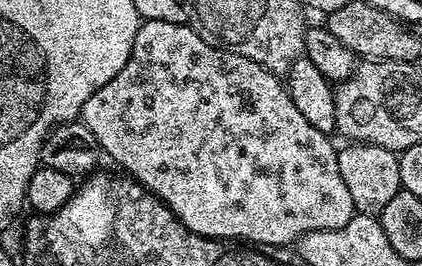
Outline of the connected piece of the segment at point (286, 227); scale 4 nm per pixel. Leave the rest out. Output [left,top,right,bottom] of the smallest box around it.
[79,19,355,249]

